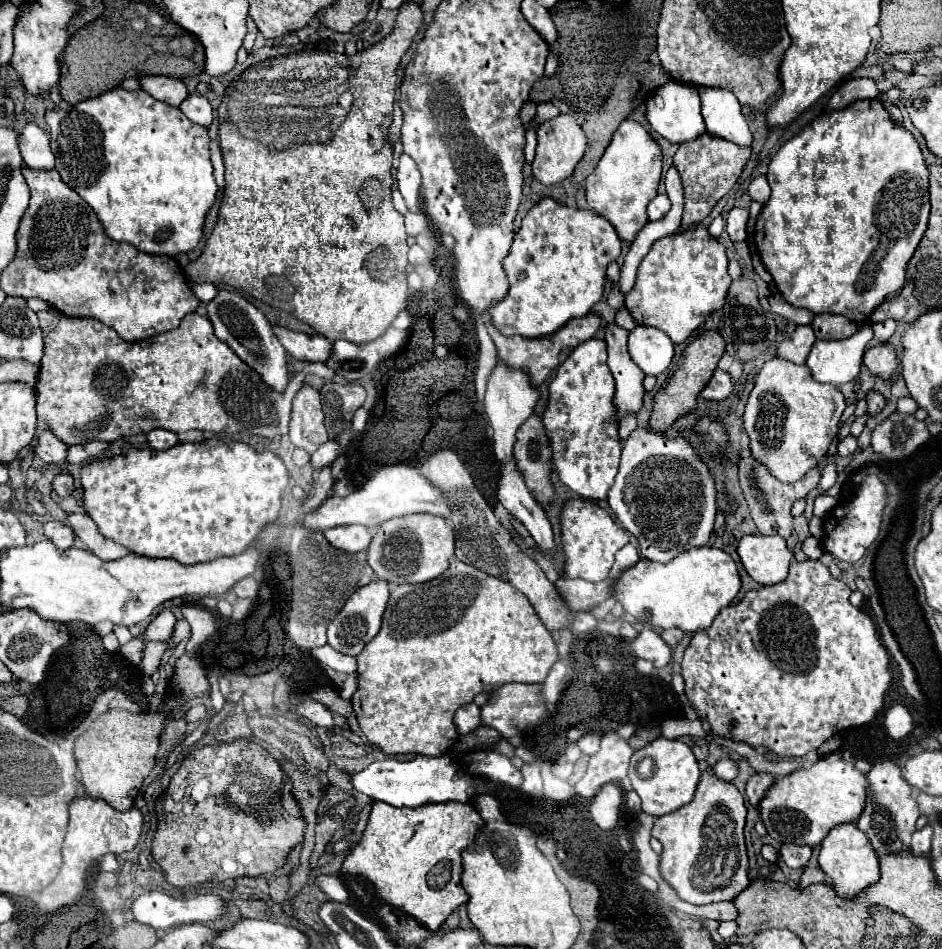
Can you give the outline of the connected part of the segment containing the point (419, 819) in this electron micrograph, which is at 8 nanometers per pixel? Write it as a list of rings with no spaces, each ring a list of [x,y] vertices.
[[[376,800],[362,832],[362,840],[342,862],[340,878],[366,878],[374,886],[376,900],[406,912],[424,928],[436,932],[448,914],[468,900],[460,886],[460,854],[462,848],[474,840],[480,824],[480,814],[472,808],[472,803],[450,801],[418,808],[394,808]]]

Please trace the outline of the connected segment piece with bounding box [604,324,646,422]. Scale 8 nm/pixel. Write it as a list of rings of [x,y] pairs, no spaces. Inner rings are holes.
[[[616,324],[606,328],[606,344],[608,344],[608,366],[616,380],[614,392],[614,408],[616,420],[620,422],[624,416],[636,414],[642,408],[642,398],[646,394],[644,388],[644,372],[632,362],[626,350],[628,332]]]

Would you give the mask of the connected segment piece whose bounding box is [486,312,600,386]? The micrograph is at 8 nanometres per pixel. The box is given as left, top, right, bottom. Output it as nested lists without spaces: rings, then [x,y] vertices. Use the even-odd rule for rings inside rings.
[[[590,312],[588,316],[576,318],[576,320],[568,322],[568,324],[564,324],[564,328],[556,330],[552,336],[544,336],[544,338],[524,338],[524,336],[506,338],[506,336],[500,336],[496,332],[492,322],[488,322],[486,328],[488,328],[488,334],[492,336],[492,340],[494,340],[496,348],[498,348],[498,358],[504,360],[510,368],[526,370],[530,374],[530,378],[532,378],[532,384],[538,386],[538,384],[542,384],[548,378],[548,374],[554,368],[558,368],[568,358],[568,354],[574,350],[576,344],[580,344],[586,338],[592,338],[600,330],[600,314]]]

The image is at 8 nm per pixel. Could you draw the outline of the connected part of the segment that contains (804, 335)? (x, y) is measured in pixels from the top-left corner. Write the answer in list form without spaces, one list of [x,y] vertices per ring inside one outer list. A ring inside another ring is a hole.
[[[798,326],[790,338],[786,338],[784,342],[780,342],[778,350],[776,350],[776,358],[794,362],[794,364],[804,364],[812,344],[816,342],[812,326]]]

